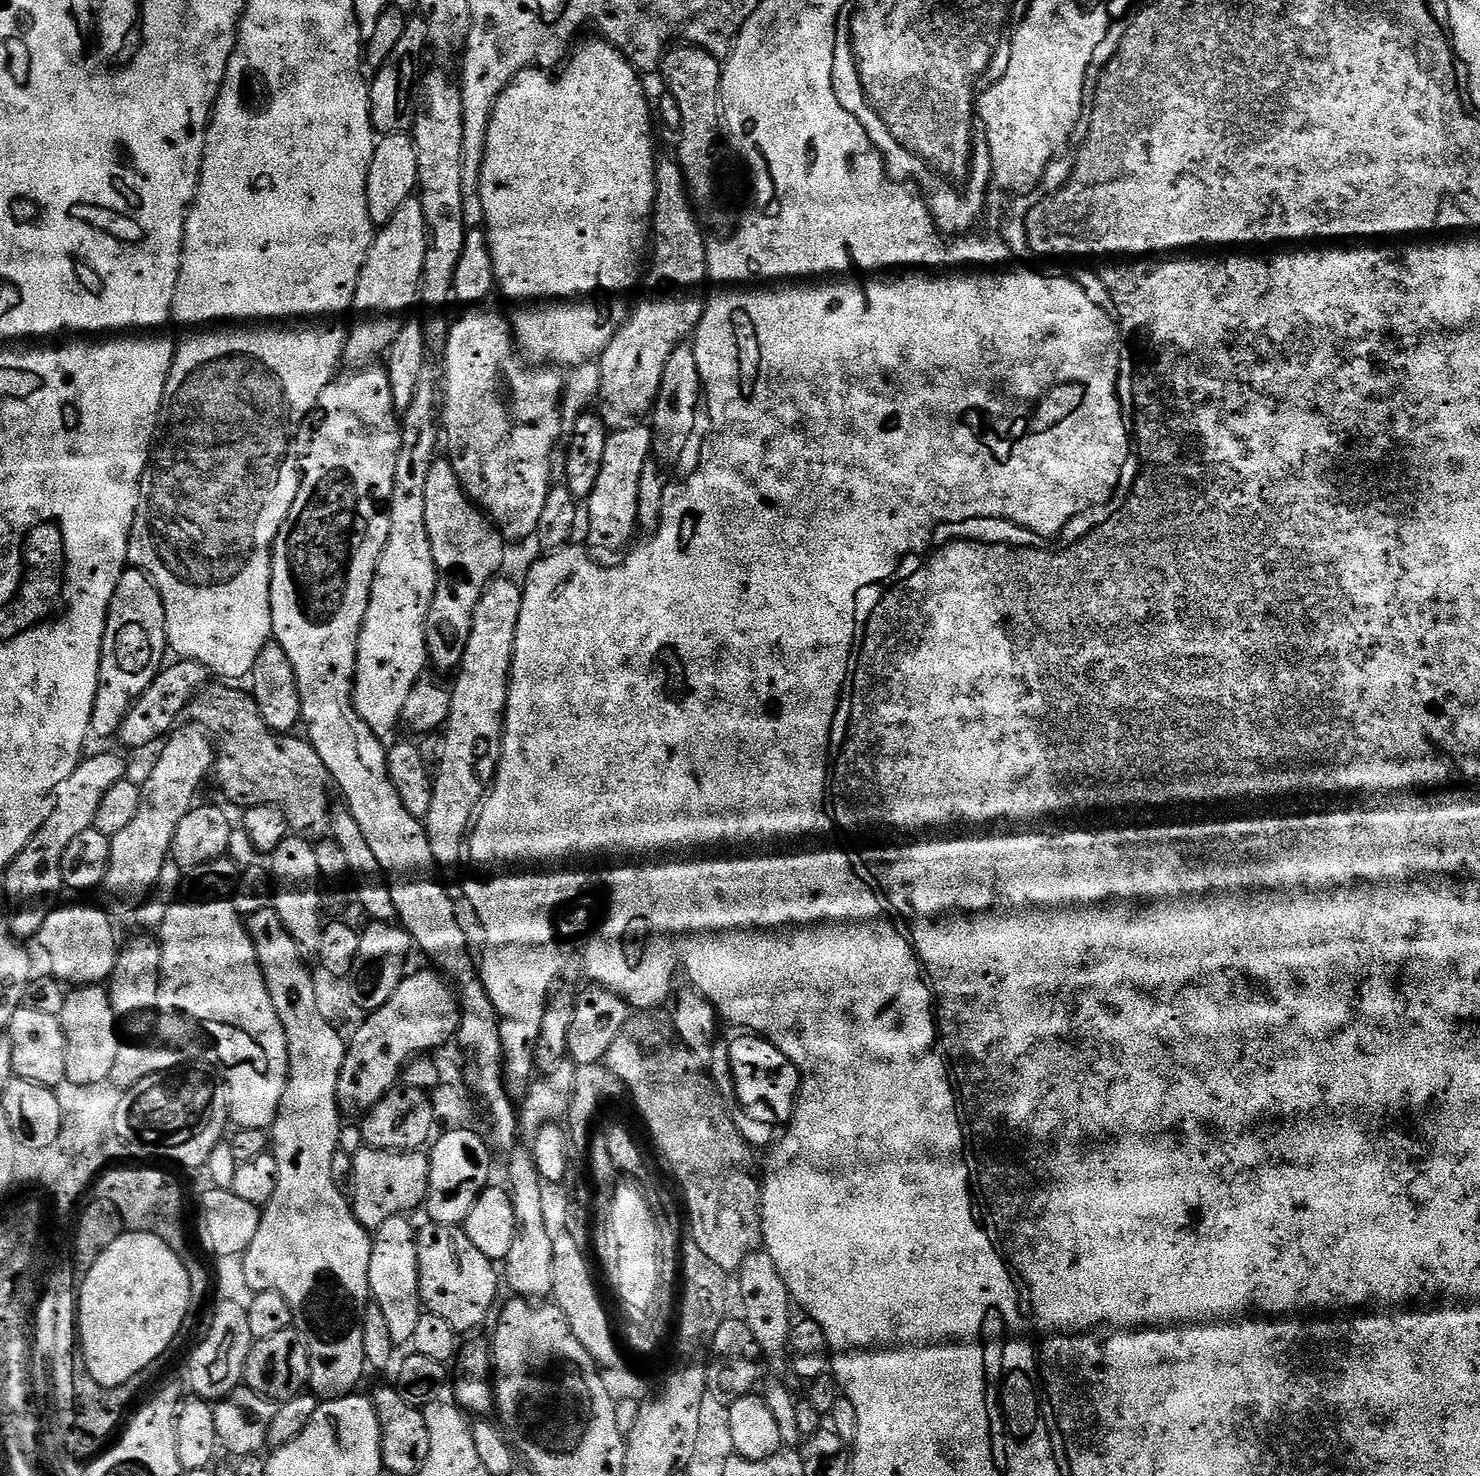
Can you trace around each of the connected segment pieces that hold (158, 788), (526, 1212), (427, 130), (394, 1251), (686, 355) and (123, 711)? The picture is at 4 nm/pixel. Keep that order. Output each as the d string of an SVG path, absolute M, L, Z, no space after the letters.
M177 727L163 741L160 750L156 765L149 770L148 777L142 780L140 805L138 814L134 814L134 822L111 837L112 860L108 864L102 892L108 895L109 902L116 908L135 909L149 895L147 892L161 883L160 875L164 872L164 863L169 863L178 822L182 822L182 818L186 818L193 808L195 800L192 799L204 775L207 772L209 775L214 768L214 744L203 727Z
M517 1146L511 1149L508 1160L507 1187L512 1194L514 1214L516 1215L516 1237L514 1246L510 1246L510 1254L503 1265L502 1272L506 1284L513 1288L520 1298L548 1298L552 1295L552 1263L554 1262L554 1246L546 1234L542 1216L542 1179L527 1147Z
M428 72L418 80L418 87L414 92L414 119L410 135L416 144L418 154L418 199L424 211L424 225L428 227L430 246L426 250L424 259L424 278L422 281L422 300L428 304L444 304L452 296L452 279L454 270L458 266L458 258L462 258L464 245L464 151L462 138L464 137L464 107L459 83L451 80L444 72Z
M399 1215L383 1222L372 1236L370 1254L370 1296L382 1308L390 1329L390 1338L397 1346L411 1345L418 1318L422 1314L420 1283L418 1282L417 1229L407 1215Z
M691 343L679 344L666 358L666 370L662 370L662 382L656 395L656 403L650 413L652 451L661 465L676 464L688 452L692 435L696 432L696 415L702 412L702 385L698 374L696 349Z
M129 567L122 574L108 607L108 621L100 655L98 690L90 718L90 732L93 737L115 737L119 733L120 724L132 708L133 702L152 685L156 673L161 671L167 648L166 610L160 592L147 572Z

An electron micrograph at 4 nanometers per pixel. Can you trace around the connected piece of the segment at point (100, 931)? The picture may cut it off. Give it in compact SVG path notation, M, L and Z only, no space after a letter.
M60 906L48 913L36 940L51 957L53 976L71 987L93 987L105 983L119 956L116 934L107 914L92 906Z

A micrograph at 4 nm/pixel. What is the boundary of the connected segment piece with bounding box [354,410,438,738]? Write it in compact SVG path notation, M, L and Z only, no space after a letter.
M409 411L402 420L398 466L394 470L394 490L392 499L388 501L390 538L382 550L376 567L366 618L356 647L356 683L354 685L356 709L366 722L366 726L370 726L370 730L376 732L381 738L387 737L387 732L398 728L402 706L406 706L406 698L417 680L425 675L424 664L426 668L429 663L424 623L436 589L436 567L424 519L426 518L426 478L430 475L430 466L438 459L438 452L436 452L438 420L433 413L431 416L428 412L416 411Z

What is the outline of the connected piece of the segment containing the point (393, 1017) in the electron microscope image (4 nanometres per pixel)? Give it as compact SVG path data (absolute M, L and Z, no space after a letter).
M439 971L416 972L405 975L404 981L390 994L390 998L377 1012L371 1013L368 1020L356 1033L347 1045L342 1062L342 1074L338 1078L338 1102L341 1113L359 1117L372 1111L392 1088L397 1087L402 1076L402 1069L413 1058L432 1054L435 1048L440 1048L449 1039L455 1037L460 1028L460 1002L454 991L453 985Z

